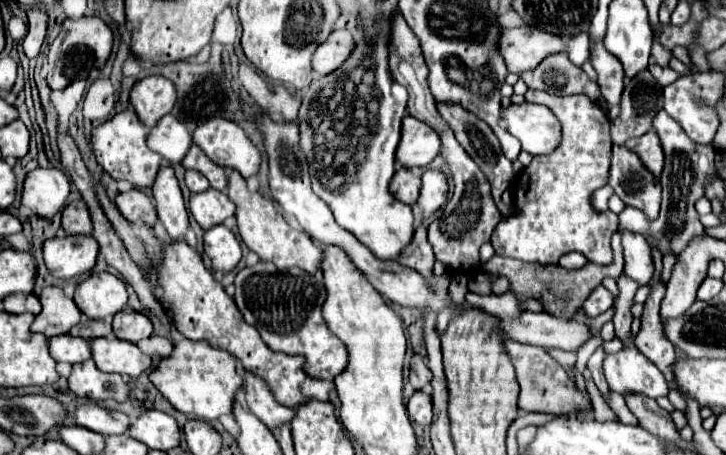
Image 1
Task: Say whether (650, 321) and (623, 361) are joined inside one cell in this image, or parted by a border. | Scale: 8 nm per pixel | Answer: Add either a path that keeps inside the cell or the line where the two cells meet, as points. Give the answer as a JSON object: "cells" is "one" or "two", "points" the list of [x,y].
{"cells":"two","points":[[633,345],[664,373],[670,388]]}

